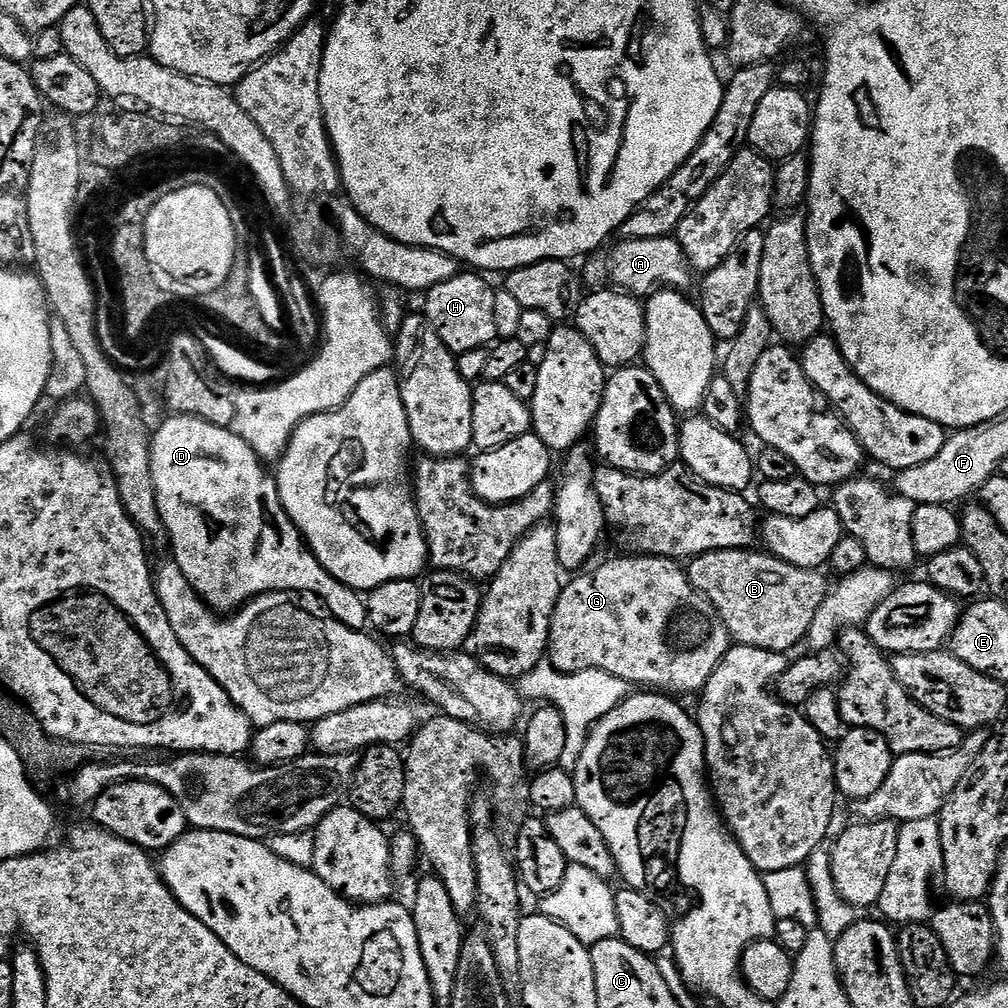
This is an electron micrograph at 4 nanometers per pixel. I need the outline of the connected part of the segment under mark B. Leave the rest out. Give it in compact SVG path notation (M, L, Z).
M718 550L692 557L687 565L688 580L708 599L722 618L729 637L735 643L758 646L767 652L791 653L795 644L805 643L810 622L818 614L818 606L828 597L830 584L824 581L824 572L814 568L799 568L779 560L767 551L759 550Z

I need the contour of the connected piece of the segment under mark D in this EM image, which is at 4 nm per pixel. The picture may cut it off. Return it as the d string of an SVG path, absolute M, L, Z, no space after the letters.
M175 414L169 415L167 417L169 420L165 422L164 425L161 426L160 429L155 429L154 435L152 437L152 477L154 478L154 494L158 498L158 514L162 518L162 522L164 523L164 528L168 532L168 538L170 541L170 549L172 548L172 552L174 555L174 562L180 567L182 570L182 574L188 580L190 586L196 591L197 595L200 596L200 599L204 601L204 603L212 609L213 612L217 614L232 614L237 610L244 607L245 604L250 600L256 599L258 596L265 596L267 592L290 592L293 594L299 594L299 592L313 592L316 596L321 596L324 599L324 604L328 609L326 609L327 615L331 617L333 620L337 620L338 622L342 622L349 628L350 630L358 630L359 632L365 631L369 627L368 623L368 605L366 603L365 597L361 595L357 589L348 588L345 584L336 580L328 571L321 566L318 562L318 558L314 553L312 553L311 548L308 547L305 539L301 536L300 531L296 529L296 523L292 519L289 518L287 510L282 506L282 502L280 501L280 492L276 489L276 481L270 475L270 472L267 472L265 461L259 460L257 456L254 454L254 450L250 450L250 446L246 446L246 442L242 442L242 438L238 438L238 434L233 432L231 428L219 428L218 426L214 426L210 422L206 422L202 418L198 418L197 416L177 416Z

